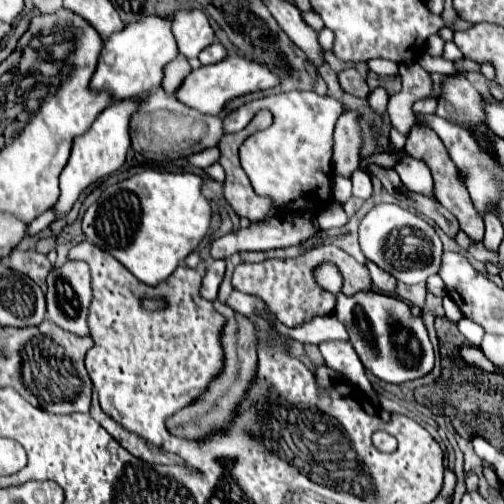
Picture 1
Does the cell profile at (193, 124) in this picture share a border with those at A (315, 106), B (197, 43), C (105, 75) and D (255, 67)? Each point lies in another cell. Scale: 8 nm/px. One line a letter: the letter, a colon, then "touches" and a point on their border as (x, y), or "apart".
A: touches (222, 125)
B: apart
C: touches (151, 89)
D: touches (194, 108)

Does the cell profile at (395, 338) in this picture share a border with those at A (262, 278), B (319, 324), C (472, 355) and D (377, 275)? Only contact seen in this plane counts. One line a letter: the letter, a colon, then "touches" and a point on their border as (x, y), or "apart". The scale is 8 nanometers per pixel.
A: touches (357, 293)
B: touches (343, 324)
C: apart
D: touches (383, 293)

